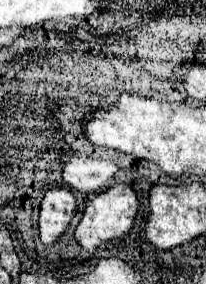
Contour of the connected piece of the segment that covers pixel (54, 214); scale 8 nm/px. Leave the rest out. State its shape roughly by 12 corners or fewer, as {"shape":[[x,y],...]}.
{"shape":[[66,187],[40,203],[40,239],[54,245],[76,213]]}

